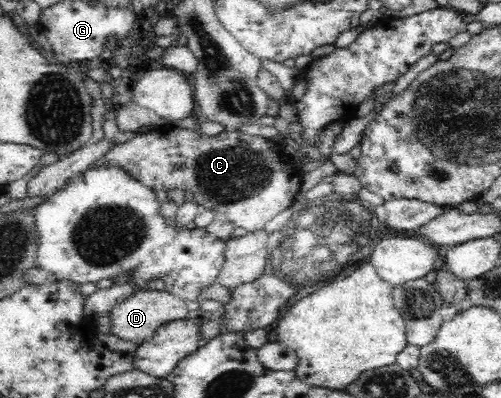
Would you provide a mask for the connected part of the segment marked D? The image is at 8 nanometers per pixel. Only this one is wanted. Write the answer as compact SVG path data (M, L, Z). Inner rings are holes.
M137 290L110 312L110 333L137 345L149 340L162 324L187 319L186 301L167 291Z

